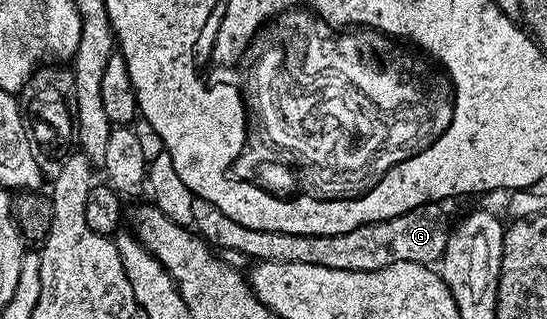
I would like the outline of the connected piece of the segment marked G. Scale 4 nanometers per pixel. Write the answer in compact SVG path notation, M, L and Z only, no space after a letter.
M203 198L192 200L193 229L219 251L231 250L249 260L283 262L284 264L316 264L320 268L340 268L344 272L372 272L397 262L424 262L434 264L441 259L450 239L452 221L446 215L445 205L426 202L395 218L364 224L352 232L339 234L293 234L268 232L260 228L244 228L236 224L216 204Z

